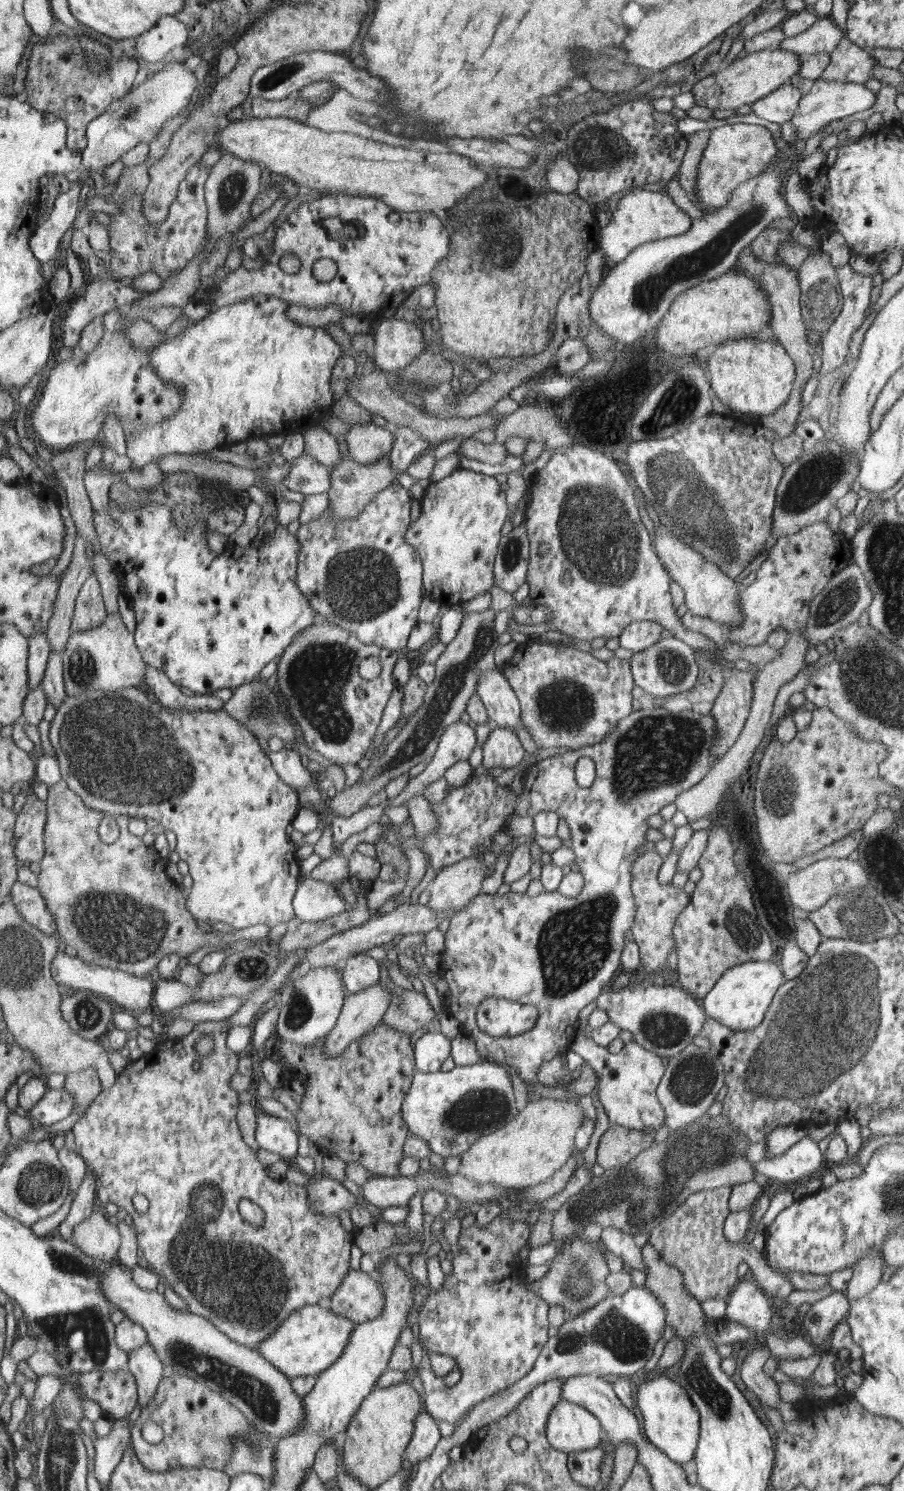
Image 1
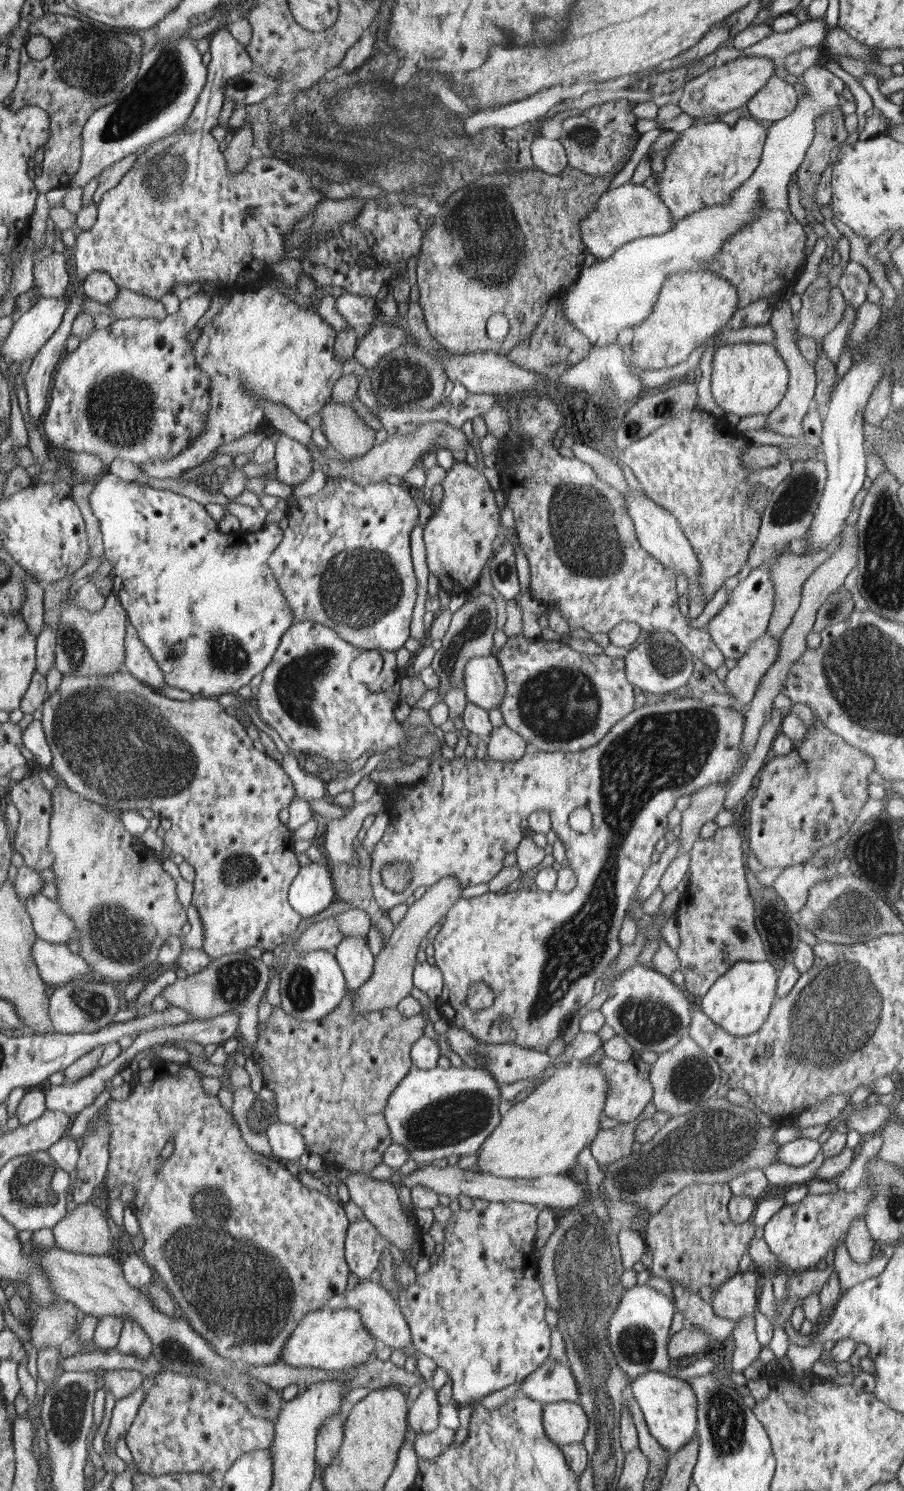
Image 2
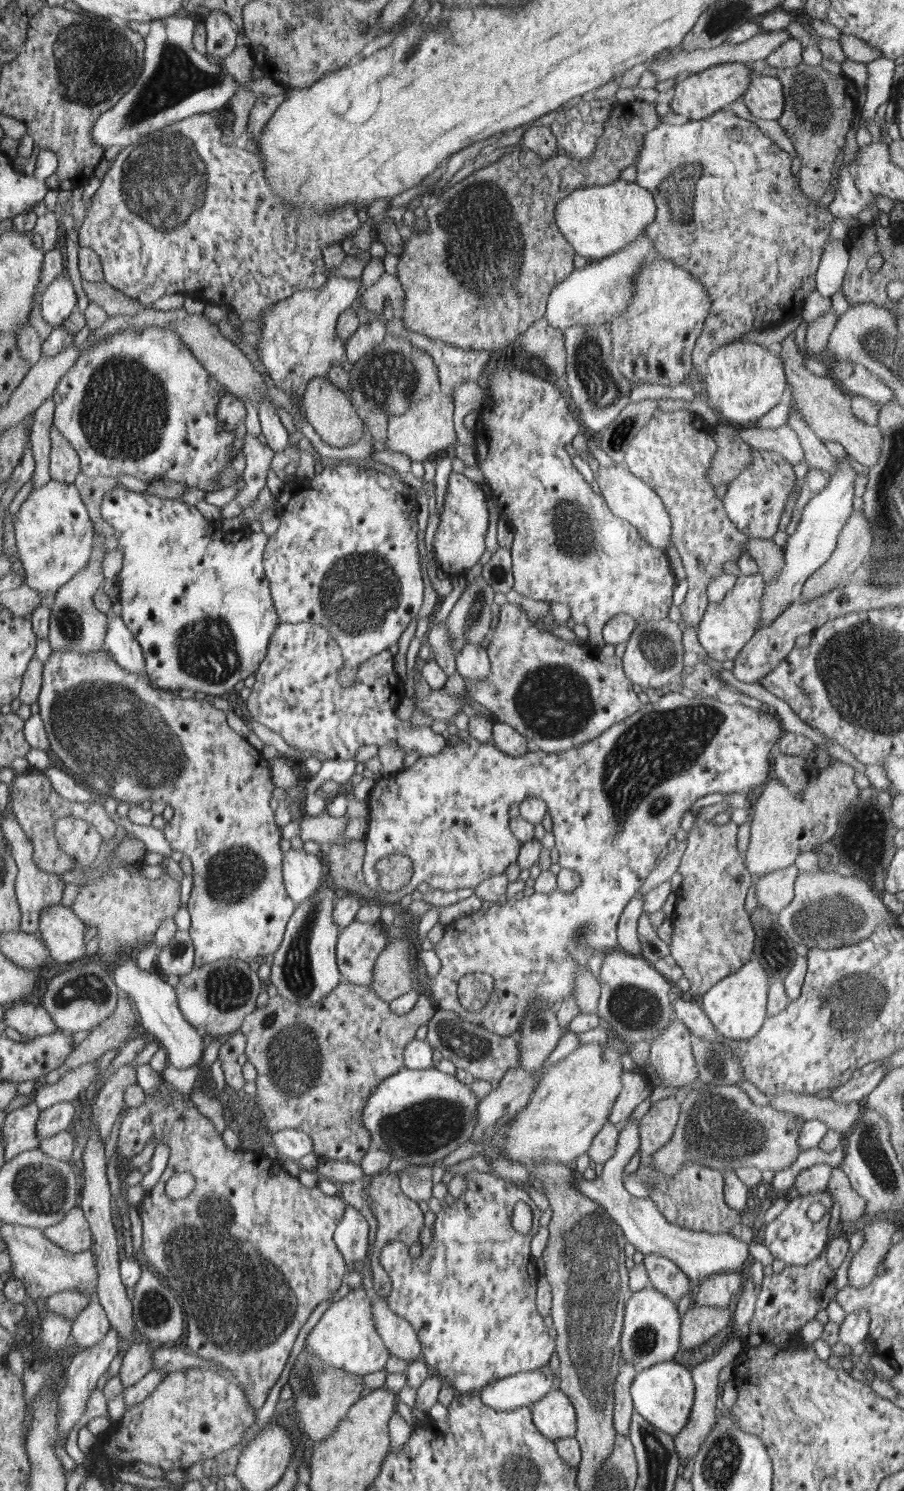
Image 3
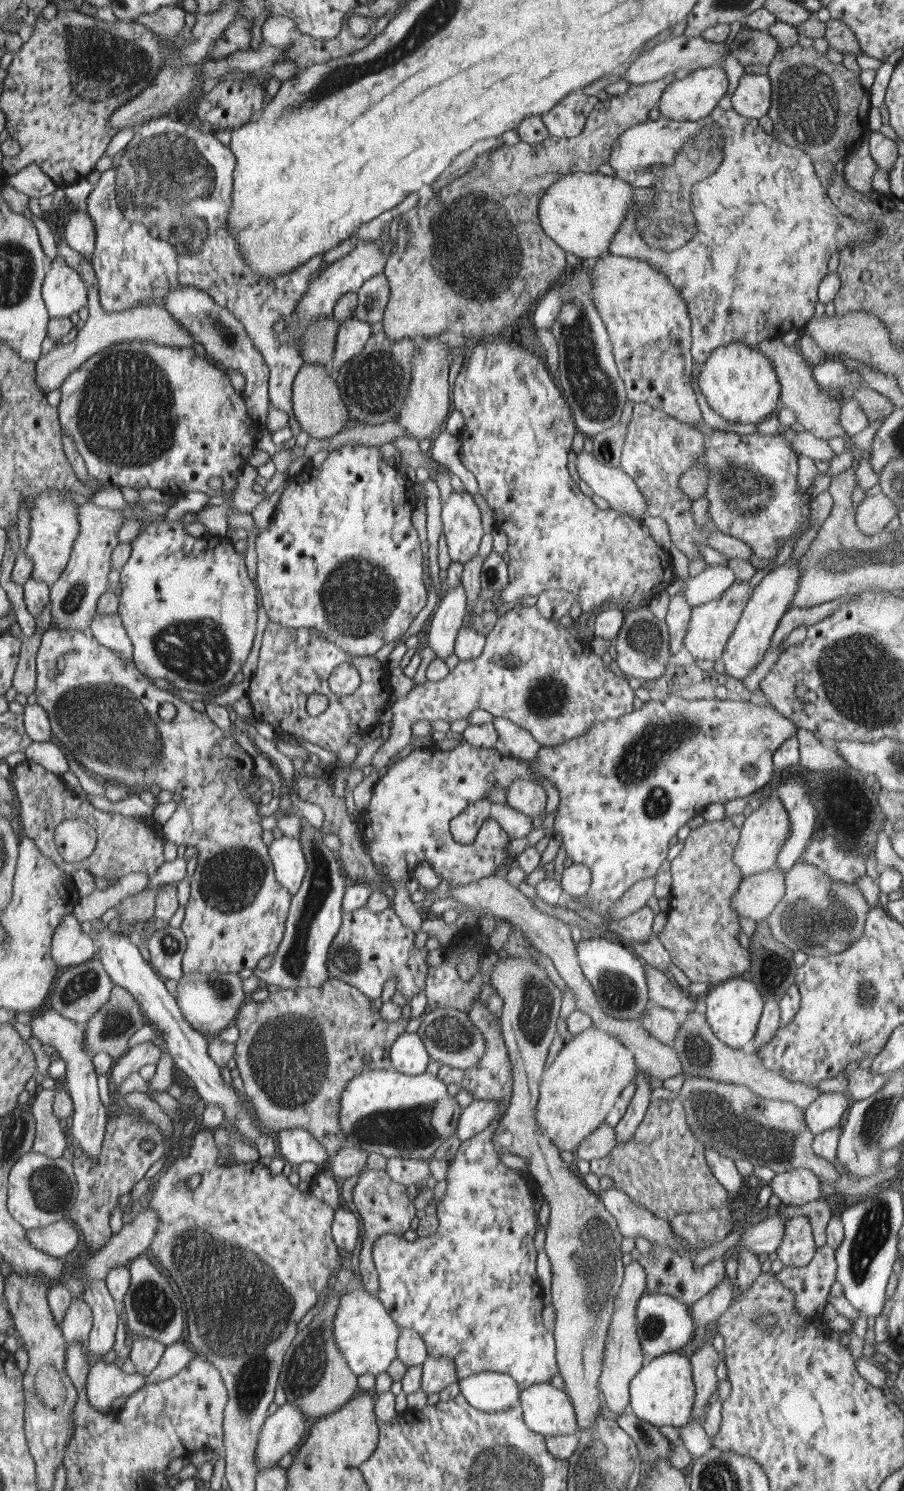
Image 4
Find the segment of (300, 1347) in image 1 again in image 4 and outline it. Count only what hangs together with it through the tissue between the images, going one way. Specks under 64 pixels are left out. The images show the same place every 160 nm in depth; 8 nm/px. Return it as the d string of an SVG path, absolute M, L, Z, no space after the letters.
M355 1285L341 1296L333 1322L335 1343L353 1374L379 1375L398 1358L399 1325L376 1294Z

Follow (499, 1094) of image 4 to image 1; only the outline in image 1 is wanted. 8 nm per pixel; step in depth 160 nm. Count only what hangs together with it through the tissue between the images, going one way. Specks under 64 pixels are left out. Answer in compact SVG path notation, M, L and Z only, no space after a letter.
M493 1211L489 1217L489 1222L487 1222L486 1227L480 1229L478 1224L472 1225L468 1229L461 1230L460 1237L458 1237L458 1244L462 1246L460 1250L460 1255L450 1256L452 1259L453 1269L450 1274L446 1275L446 1282L444 1286L436 1291L434 1289L430 1290L430 1294L420 1311L420 1315L418 1317L419 1326L418 1332L420 1332L419 1337L416 1338L417 1341L421 1343L421 1346L424 1348L426 1355L431 1353L438 1354L447 1354L456 1359L456 1368L460 1370L461 1378L460 1382L456 1383L454 1386L448 1387L446 1390L446 1396L438 1396L438 1400L423 1400L425 1404L425 1410L428 1411L428 1414L432 1415L432 1418L436 1420L438 1423L440 1420L445 1420L446 1422L452 1422L454 1425L460 1424L461 1420L464 1420L469 1413L469 1410L476 1406L479 1402L486 1400L488 1397L492 1397L498 1391L510 1387L516 1381L519 1381L521 1378L524 1378L526 1375L534 1369L534 1364L536 1363L536 1359L542 1350L542 1347L546 1344L548 1338L548 1311L550 1305L543 1299L540 1298L533 1290L530 1289L530 1284L522 1284L520 1280L511 1280L510 1278L504 1280L495 1280L494 1276L494 1262L498 1260L498 1262L502 1262L504 1266L508 1266L508 1270L512 1270L512 1272L516 1272L518 1268L516 1268L516 1259L514 1256L518 1254L520 1248L522 1246L528 1244L528 1240L530 1238L531 1231L533 1230L534 1224L515 1224L507 1219L507 1217L501 1216L497 1211Z

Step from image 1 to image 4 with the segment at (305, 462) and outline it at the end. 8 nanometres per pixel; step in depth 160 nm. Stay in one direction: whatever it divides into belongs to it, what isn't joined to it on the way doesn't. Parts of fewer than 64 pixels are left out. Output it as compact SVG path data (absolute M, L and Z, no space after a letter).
M195 286L171 287L164 298L167 311L172 313L174 318L190 331L196 342L200 342L204 346L208 355L222 363L224 367L238 370L244 376L244 398L248 399L248 410L251 411L252 418L256 418L260 423L261 428L266 429L268 414L272 412L268 398L269 366L250 340L244 325L227 308L216 304L209 294Z

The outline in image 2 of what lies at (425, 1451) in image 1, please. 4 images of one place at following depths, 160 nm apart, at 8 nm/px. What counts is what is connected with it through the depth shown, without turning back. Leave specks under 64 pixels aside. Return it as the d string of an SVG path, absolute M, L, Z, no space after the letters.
M431 1384L424 1386L416 1401L409 1405L407 1424L410 1433L434 1432L439 1425L440 1406L436 1390Z

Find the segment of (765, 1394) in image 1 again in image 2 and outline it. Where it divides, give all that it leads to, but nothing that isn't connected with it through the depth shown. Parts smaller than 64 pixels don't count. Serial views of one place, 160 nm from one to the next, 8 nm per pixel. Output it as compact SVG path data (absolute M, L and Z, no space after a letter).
M747 1315L736 1322L732 1336L735 1338L735 1349L732 1358L732 1371L744 1373L744 1371L758 1360L758 1354L763 1346L756 1339L754 1331L754 1315Z

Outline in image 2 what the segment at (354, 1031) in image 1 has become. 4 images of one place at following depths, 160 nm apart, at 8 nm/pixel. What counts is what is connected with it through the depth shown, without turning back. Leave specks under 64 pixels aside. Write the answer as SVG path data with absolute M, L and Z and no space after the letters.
M442 877L436 884L427 888L426 894L415 900L400 923L395 926L384 947L376 957L376 964L371 978L355 992L353 998L353 1010L357 1014L367 1014L374 1010L382 1010L397 1006L397 1004L410 995L413 986L413 970L416 961L416 952L419 949L422 938L428 931L438 924L440 918L444 918L451 906L460 899L462 888L454 877Z

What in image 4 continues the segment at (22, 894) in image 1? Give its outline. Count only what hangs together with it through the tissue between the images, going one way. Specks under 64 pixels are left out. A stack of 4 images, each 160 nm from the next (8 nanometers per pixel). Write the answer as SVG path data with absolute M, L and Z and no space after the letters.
M73 913L67 914L52 937L52 958L58 966L66 969L95 957L96 943L92 940L91 932L82 929L81 922Z

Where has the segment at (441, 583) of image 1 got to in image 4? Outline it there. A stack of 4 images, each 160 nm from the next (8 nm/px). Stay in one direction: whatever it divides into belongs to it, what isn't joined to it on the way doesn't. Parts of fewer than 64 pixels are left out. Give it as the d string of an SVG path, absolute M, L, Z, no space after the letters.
M452 491L441 506L441 521L452 562L466 564L478 552L482 537L480 509L466 491Z

